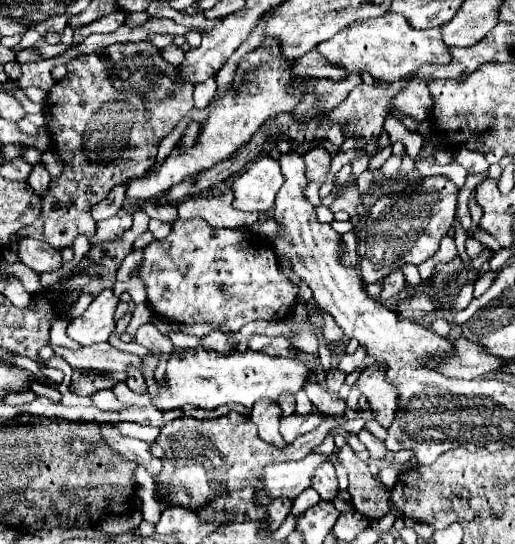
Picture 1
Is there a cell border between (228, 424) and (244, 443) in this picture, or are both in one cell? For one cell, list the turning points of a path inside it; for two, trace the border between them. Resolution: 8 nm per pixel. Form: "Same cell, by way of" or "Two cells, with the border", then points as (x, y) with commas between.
Same cell, by way of (235, 439)

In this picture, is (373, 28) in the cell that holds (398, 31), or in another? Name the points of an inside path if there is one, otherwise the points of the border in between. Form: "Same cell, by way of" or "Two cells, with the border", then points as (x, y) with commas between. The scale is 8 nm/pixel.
Same cell, by way of (385, 31)

